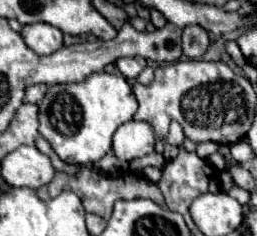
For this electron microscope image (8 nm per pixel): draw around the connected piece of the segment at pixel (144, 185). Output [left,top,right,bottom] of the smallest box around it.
[37,167,165,219]

